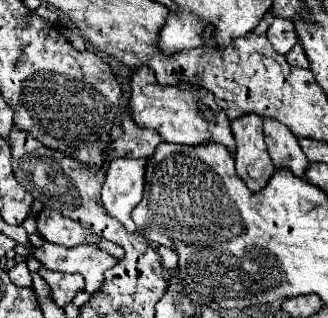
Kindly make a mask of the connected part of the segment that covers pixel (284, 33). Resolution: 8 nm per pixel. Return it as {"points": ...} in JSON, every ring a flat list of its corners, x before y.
{"points":[[273,18,267,34,265,34,271,42,271,46,279,52,279,54,287,54,295,44,297,44,297,34,295,34,295,26,289,18]]}

